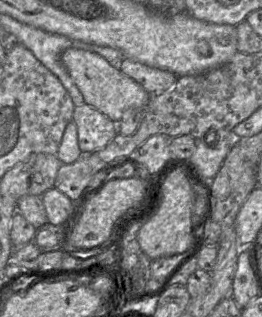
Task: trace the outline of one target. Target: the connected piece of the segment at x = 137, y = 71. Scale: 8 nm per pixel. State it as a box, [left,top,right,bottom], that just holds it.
[113,58,178,95]

